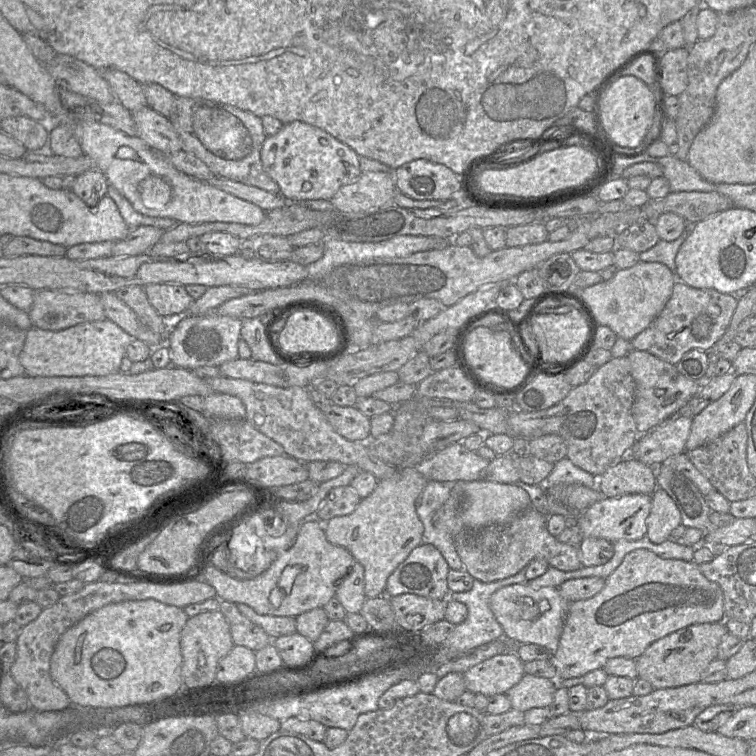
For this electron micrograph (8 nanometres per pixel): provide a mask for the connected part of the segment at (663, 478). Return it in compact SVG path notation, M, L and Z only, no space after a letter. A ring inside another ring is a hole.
M667 462L655 468L658 487L665 490L676 504L681 523L687 528L696 528L703 535L718 529L709 520L712 510L697 486Z

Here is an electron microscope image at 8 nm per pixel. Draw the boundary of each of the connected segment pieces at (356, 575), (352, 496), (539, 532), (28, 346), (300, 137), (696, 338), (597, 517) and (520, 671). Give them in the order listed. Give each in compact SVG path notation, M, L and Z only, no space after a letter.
M355 562L344 577L336 581L336 597L348 613L360 613L366 600L365 569L362 564Z
M340 486L332 489L316 512L316 518L321 523L327 523L337 516L351 514L359 505L361 497L350 486Z
M456 481L452 484L449 498L433 516L433 524L450 534L466 571L474 579L490 583L508 578L526 568L535 558L543 558L549 566L561 571L574 571L582 567L578 547L564 544L551 535L547 529L547 516L533 507L519 514L506 526L467 529L461 520L466 482L470 481Z
M111 320L85 322L50 331L32 326L20 353L20 363L27 376L102 376L119 371L132 337Z
M301 121L283 124L275 135L267 136L260 157L265 172L278 184L287 202L330 200L340 187L362 174L359 155L353 149L323 129Z
M679 280L675 283L672 295L663 310L646 329L631 340L632 349L649 352L673 365L676 365L684 354L692 349L709 352L726 332L738 300L736 295L724 294L714 289L693 288Z
M626 494L615 497L601 497L581 513L578 526L584 538L603 538L612 543L619 540L639 540L647 534L647 517L652 505L651 495Z
M512 650L471 667L464 680L467 690L491 697L506 694L524 675L524 663Z

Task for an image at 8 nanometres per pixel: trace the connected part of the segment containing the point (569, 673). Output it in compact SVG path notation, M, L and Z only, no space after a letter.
M641 548L628 553L622 563L605 579L603 589L586 600L570 603L568 614L555 654L549 658L558 680L583 677L604 667L608 659L636 659L653 642L692 624L724 622L724 595L721 587L708 580L698 565L684 560L662 559L650 550Z

